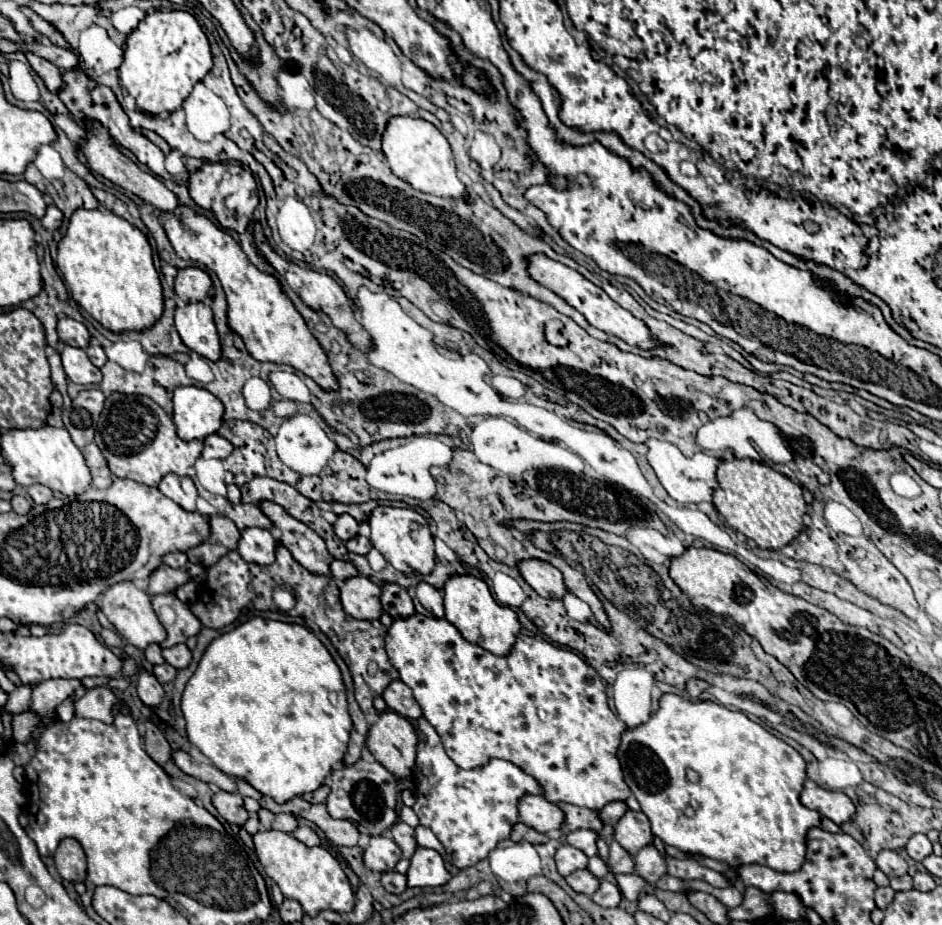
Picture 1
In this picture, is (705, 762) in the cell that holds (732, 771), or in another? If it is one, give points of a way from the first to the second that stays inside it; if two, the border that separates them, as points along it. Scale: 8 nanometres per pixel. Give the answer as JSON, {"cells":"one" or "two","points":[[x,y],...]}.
{"cells":"one","points":[[724,761]]}

